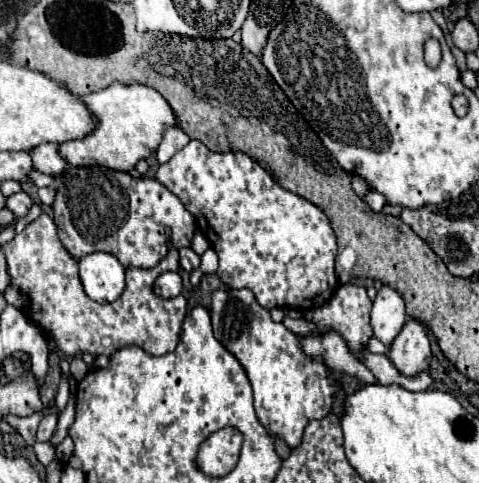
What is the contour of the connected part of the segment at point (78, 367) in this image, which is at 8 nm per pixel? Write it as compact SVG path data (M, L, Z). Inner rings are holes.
M74 357L70 362L70 372L77 382L80 382L89 370L89 367L81 357Z

